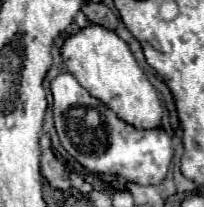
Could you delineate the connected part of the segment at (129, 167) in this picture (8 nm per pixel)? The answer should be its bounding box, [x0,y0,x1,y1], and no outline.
[50,74,172,184]

